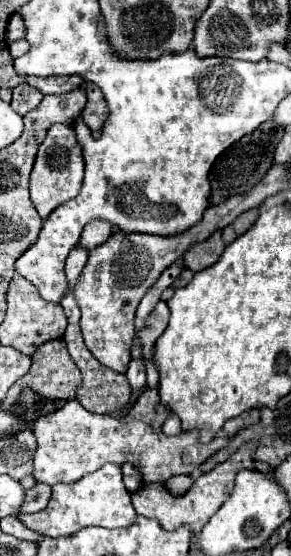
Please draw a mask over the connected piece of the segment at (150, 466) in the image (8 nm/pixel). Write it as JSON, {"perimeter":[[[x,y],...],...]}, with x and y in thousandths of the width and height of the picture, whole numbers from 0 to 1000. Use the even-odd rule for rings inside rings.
{"perimeter":[[[237,719],[210,737],[141,748],[107,766],[127,791],[113,860],[168,874],[196,867],[258,867],[292,853],[340,845],[368,831],[443,831],[485,849],[491,871],[560,871],[588,856],[656,853],[670,838],[691,838],[787,795],[787,788],[732,788],[718,799],[691,799],[677,773],[622,777],[615,784],[567,784],[560,777],[526,777],[491,759],[423,759],[416,752],[402,755],[368,745],[320,745],[265,719]]]}

